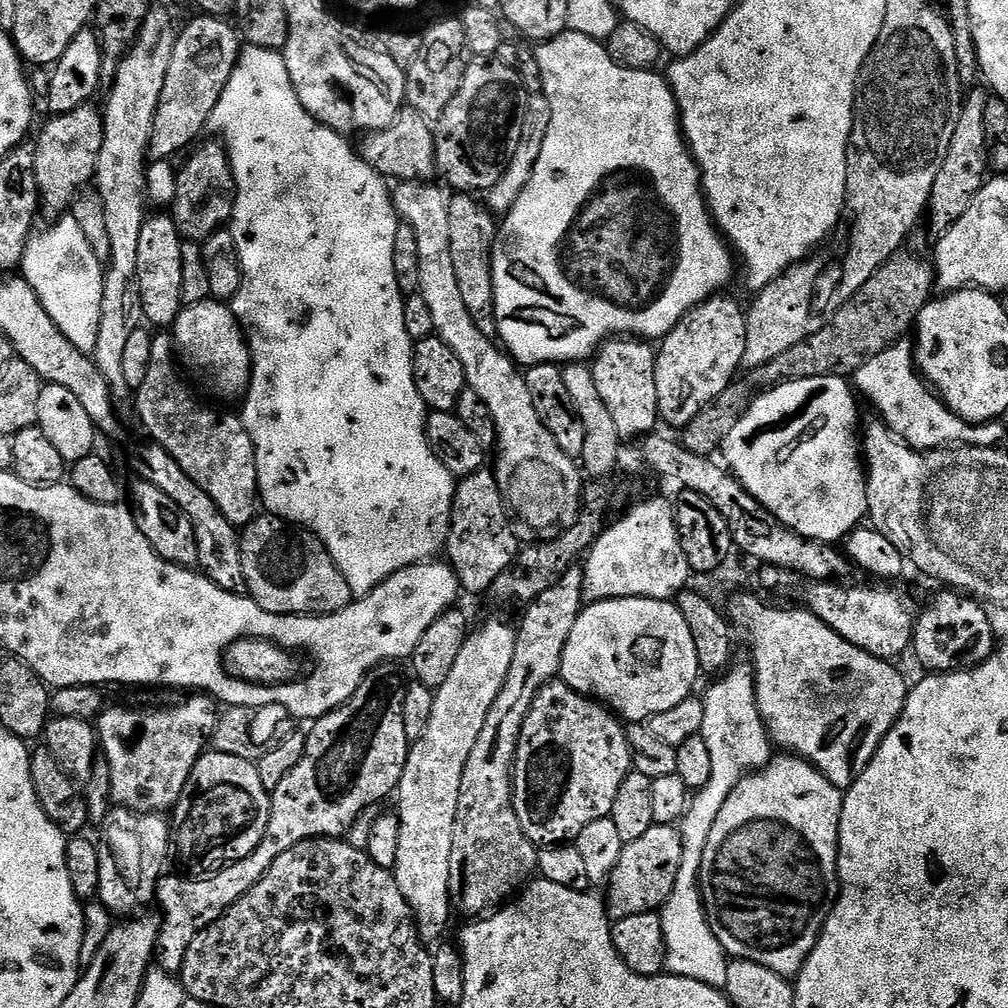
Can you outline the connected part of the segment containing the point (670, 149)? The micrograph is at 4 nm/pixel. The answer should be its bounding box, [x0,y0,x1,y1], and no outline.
[492,30,734,366]

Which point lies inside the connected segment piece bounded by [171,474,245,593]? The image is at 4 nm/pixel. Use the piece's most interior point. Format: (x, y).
(219, 554)

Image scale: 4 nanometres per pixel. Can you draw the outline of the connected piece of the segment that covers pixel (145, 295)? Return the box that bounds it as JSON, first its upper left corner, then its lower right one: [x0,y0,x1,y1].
[138,215,184,330]

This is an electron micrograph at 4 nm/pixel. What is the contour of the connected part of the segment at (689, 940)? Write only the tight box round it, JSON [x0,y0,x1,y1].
[658,663,774,990]

